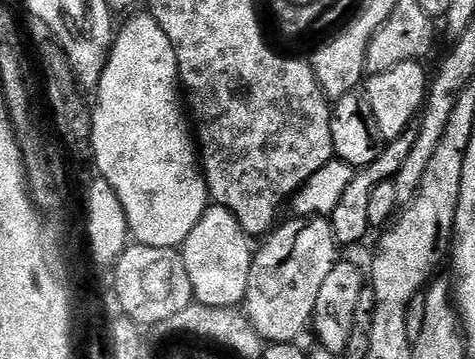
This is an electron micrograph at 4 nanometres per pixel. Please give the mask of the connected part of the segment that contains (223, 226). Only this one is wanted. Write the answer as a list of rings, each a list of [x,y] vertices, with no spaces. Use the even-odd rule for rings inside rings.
[[[216,205],[206,207],[203,217],[199,217],[195,229],[191,229],[180,248],[196,302],[216,307],[244,304],[255,250],[254,244],[249,243],[252,243],[250,236],[245,234],[233,214]]]

